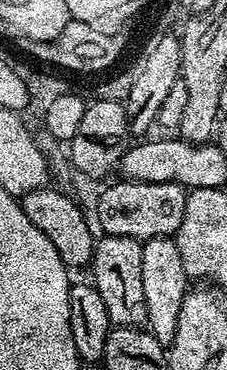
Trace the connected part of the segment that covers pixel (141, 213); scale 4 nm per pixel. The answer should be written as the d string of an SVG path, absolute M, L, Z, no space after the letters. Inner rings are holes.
M118 179L118 184L105 188L97 200L97 220L101 223L101 232L107 236L126 236L139 241L147 241L156 236L176 237L179 226L183 222L186 189L171 182L139 182L138 180Z

